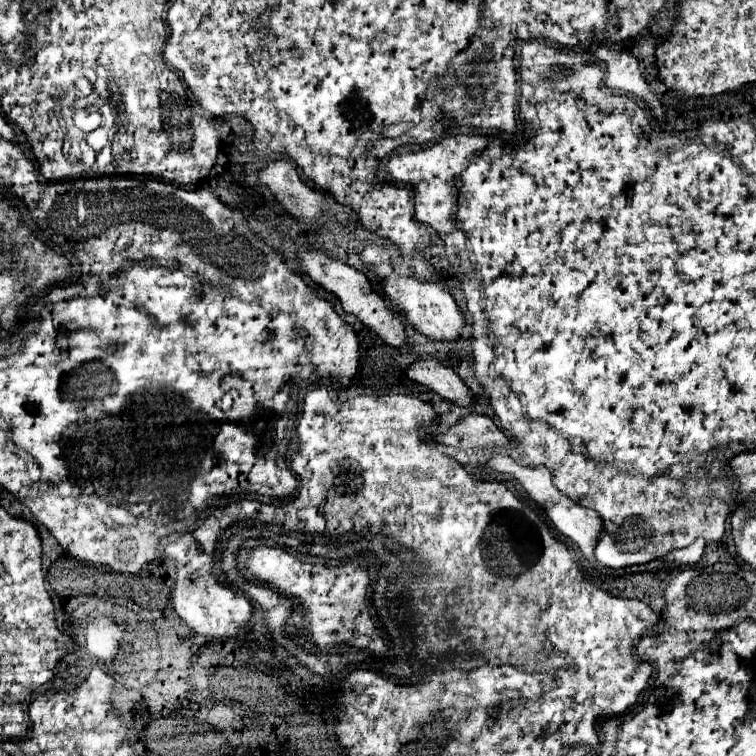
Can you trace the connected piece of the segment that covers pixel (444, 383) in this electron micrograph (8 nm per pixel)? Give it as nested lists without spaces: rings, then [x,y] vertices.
[[[423,356],[419,362],[411,364],[407,376],[409,380],[429,386],[433,392],[453,404],[463,404],[463,408],[473,406],[473,394],[467,384],[459,378],[459,374],[451,366],[443,366],[431,356]]]

